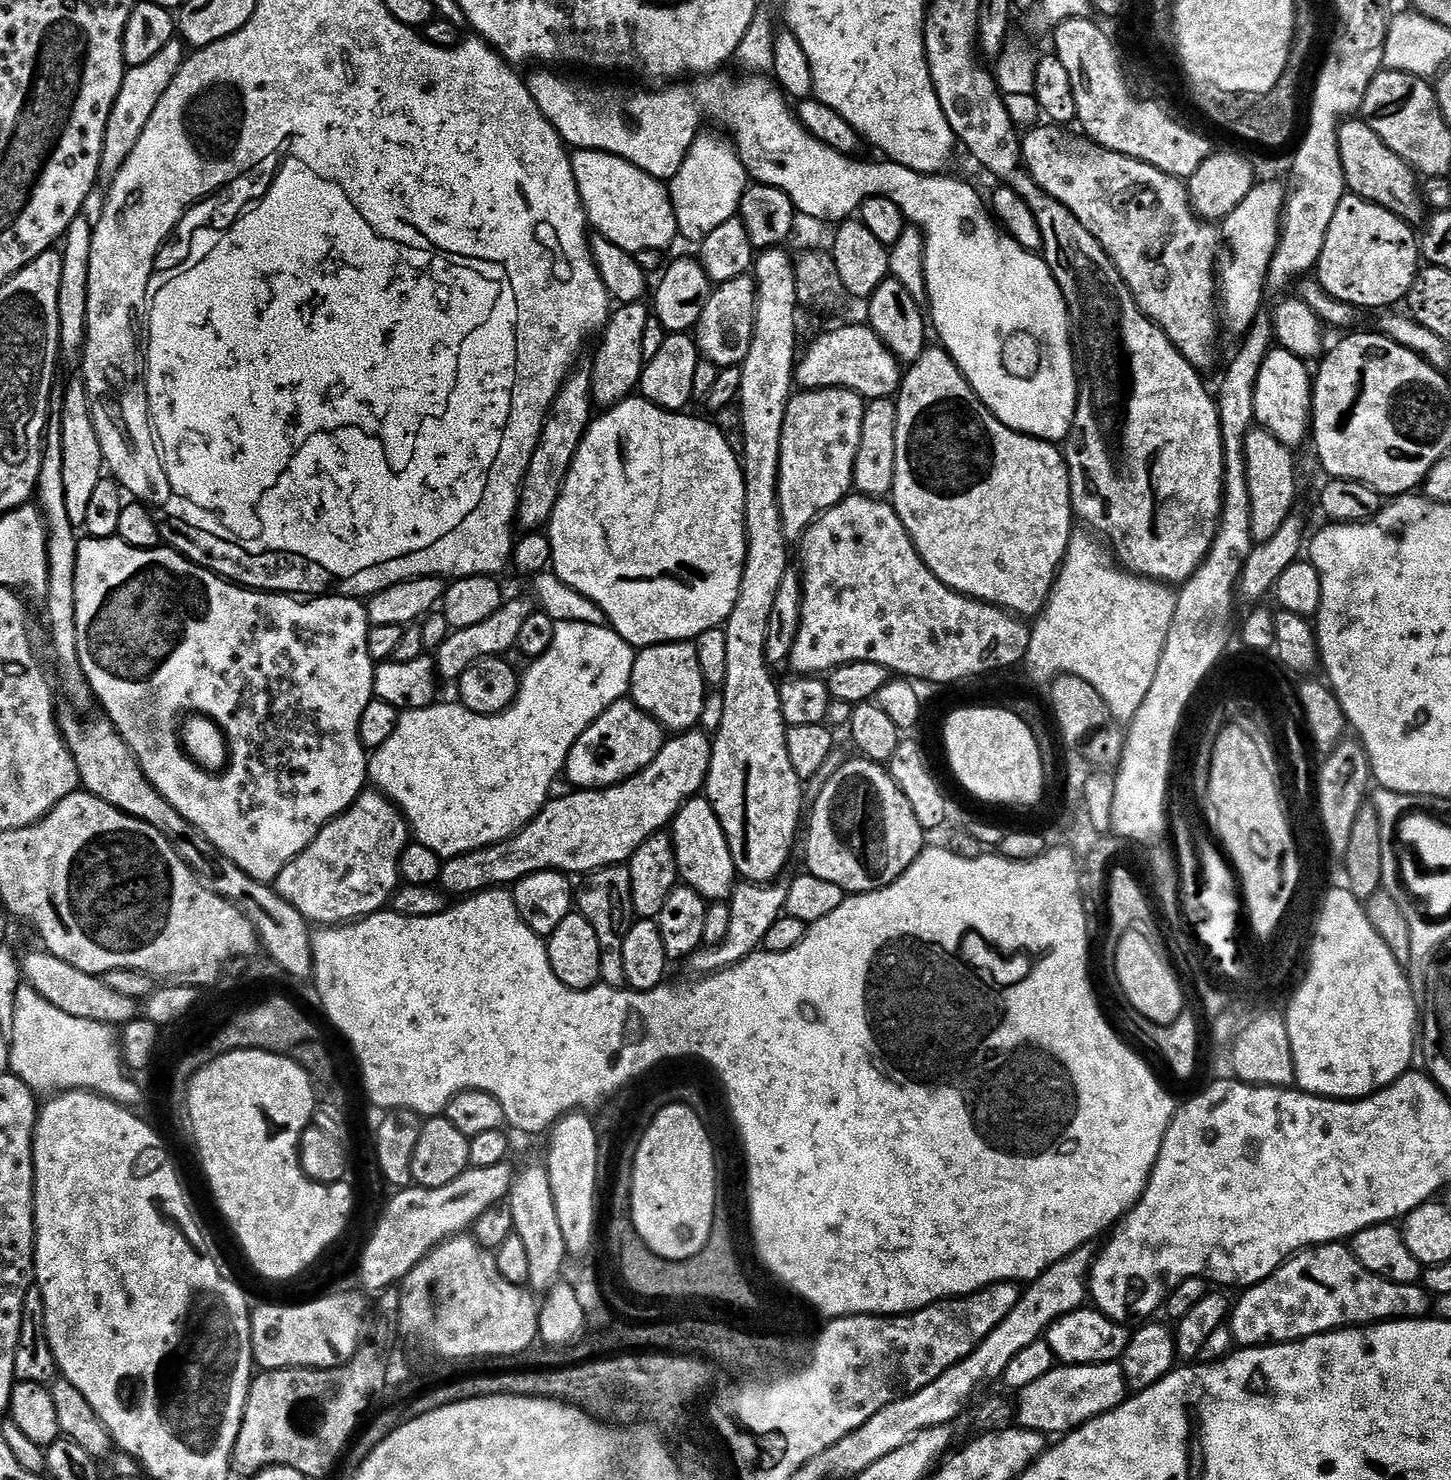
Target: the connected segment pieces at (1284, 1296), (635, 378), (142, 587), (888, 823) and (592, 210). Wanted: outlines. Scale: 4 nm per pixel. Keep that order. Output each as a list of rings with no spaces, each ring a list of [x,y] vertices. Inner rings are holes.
[[[1337,1242],[1335,1244],[1317,1244],[1313,1247],[1305,1248],[1304,1251],[1288,1257],[1279,1268],[1274,1270],[1274,1274],[1270,1274],[1262,1282],[1252,1285],[1252,1287],[1247,1289],[1241,1296],[1244,1297],[1242,1297],[1237,1304],[1235,1301],[1234,1307],[1230,1312],[1232,1338],[1240,1348],[1263,1348],[1269,1344],[1292,1344],[1296,1340],[1305,1340],[1311,1336],[1320,1336],[1324,1332],[1335,1332],[1341,1328],[1383,1324],[1389,1320],[1423,1320],[1430,1312],[1430,1293],[1427,1288],[1420,1284],[1399,1284],[1398,1282],[1390,1282],[1386,1278],[1382,1278],[1378,1274],[1366,1270],[1366,1266],[1362,1266],[1362,1262],[1358,1262],[1358,1258],[1352,1252],[1351,1247],[1344,1242]]]
[[[644,302],[619,305],[609,315],[608,323],[602,329],[596,361],[591,361],[590,364],[592,398],[601,409],[607,410],[612,405],[628,399],[637,391],[640,373],[643,372],[646,363],[642,358],[642,334],[646,334],[646,322],[650,319],[650,308],[649,305],[648,308],[646,305],[647,303]]]
[[[84,538],[77,546],[76,572],[77,598],[77,646],[82,670],[92,688],[92,695],[104,707],[103,715],[120,731],[120,737],[128,744],[133,756],[142,766],[146,778],[208,839],[234,866],[241,868],[250,878],[271,885],[282,874],[286,865],[331,822],[340,816],[369,783],[369,753],[360,741],[362,710],[374,699],[376,670],[368,649],[368,609],[359,599],[343,594],[325,594],[312,599],[284,596],[280,592],[262,592],[255,588],[242,588],[223,580],[210,570],[190,562],[182,554],[167,546],[159,548],[135,548],[119,538]],[[185,714],[207,716],[228,739],[228,762],[219,774],[199,768],[188,757],[182,743],[182,717]]]
[[[863,758],[845,759],[841,768],[833,774],[822,786],[821,792],[811,801],[810,812],[812,808],[812,817],[807,817],[806,832],[808,828],[808,868],[807,871],[811,875],[822,878],[825,882],[834,882],[834,886],[842,886],[845,894],[859,894],[862,892],[876,892],[879,888],[885,888],[888,884],[893,884],[901,874],[904,873],[909,866],[915,862],[921,852],[926,847],[926,829],[918,822],[918,818],[914,818],[914,810],[910,810],[910,802],[906,802],[906,794],[902,794],[902,790],[898,790],[898,786],[892,781],[889,769],[882,764],[875,764],[873,760]]]
[[[577,149],[571,153],[579,196],[589,225],[619,249],[632,255],[642,250],[666,250],[679,237],[677,218],[669,189],[652,175],[646,174],[625,159],[604,151]]]

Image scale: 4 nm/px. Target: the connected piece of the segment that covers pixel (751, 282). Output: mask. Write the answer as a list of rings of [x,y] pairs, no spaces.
[[[751,275],[739,276],[725,284],[715,285],[712,297],[702,310],[702,318],[694,329],[694,339],[701,357],[714,362],[721,370],[743,364],[746,354],[750,354],[755,321],[756,282]]]

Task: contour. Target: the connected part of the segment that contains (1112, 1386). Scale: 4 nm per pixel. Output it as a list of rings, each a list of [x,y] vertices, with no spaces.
[[[1123,1363],[1066,1364],[1052,1368],[1050,1374],[1038,1378],[1038,1382],[1030,1382],[1030,1386],[1019,1389],[1017,1396],[1020,1397],[1014,1400],[1014,1416],[1021,1428],[1045,1434],[1067,1434],[1095,1416],[1114,1410],[1129,1395]]]

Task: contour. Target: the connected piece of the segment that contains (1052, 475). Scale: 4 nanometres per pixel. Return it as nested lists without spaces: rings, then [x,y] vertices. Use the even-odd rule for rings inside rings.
[[[942,346],[925,347],[924,352],[907,365],[900,381],[900,390],[895,397],[898,410],[898,426],[896,427],[896,465],[894,466],[894,486],[890,503],[896,509],[902,526],[910,534],[918,554],[928,567],[947,588],[961,592],[971,600],[980,600],[983,604],[993,604],[1020,618],[1035,618],[1044,611],[1044,603],[1052,592],[1056,576],[1060,573],[1060,564],[1068,549],[1070,538],[1074,534],[1074,513],[1072,510],[1072,487],[1068,463],[1064,461],[1061,449],[1055,443],[1046,440],[1035,440],[1032,436],[1023,436],[1007,428],[980,401],[978,394],[966,382],[966,378],[958,370],[954,358]]]

